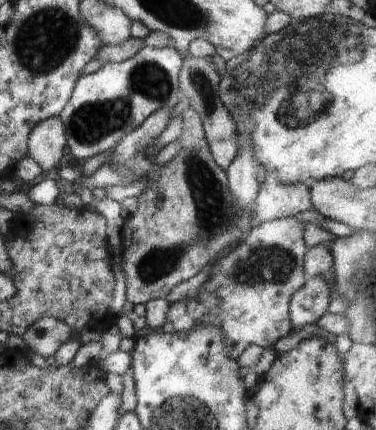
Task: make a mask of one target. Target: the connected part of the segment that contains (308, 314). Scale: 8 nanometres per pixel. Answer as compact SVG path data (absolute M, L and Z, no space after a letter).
M322 274L306 278L304 286L296 290L288 302L292 328L302 328L317 321L328 311L329 284Z

